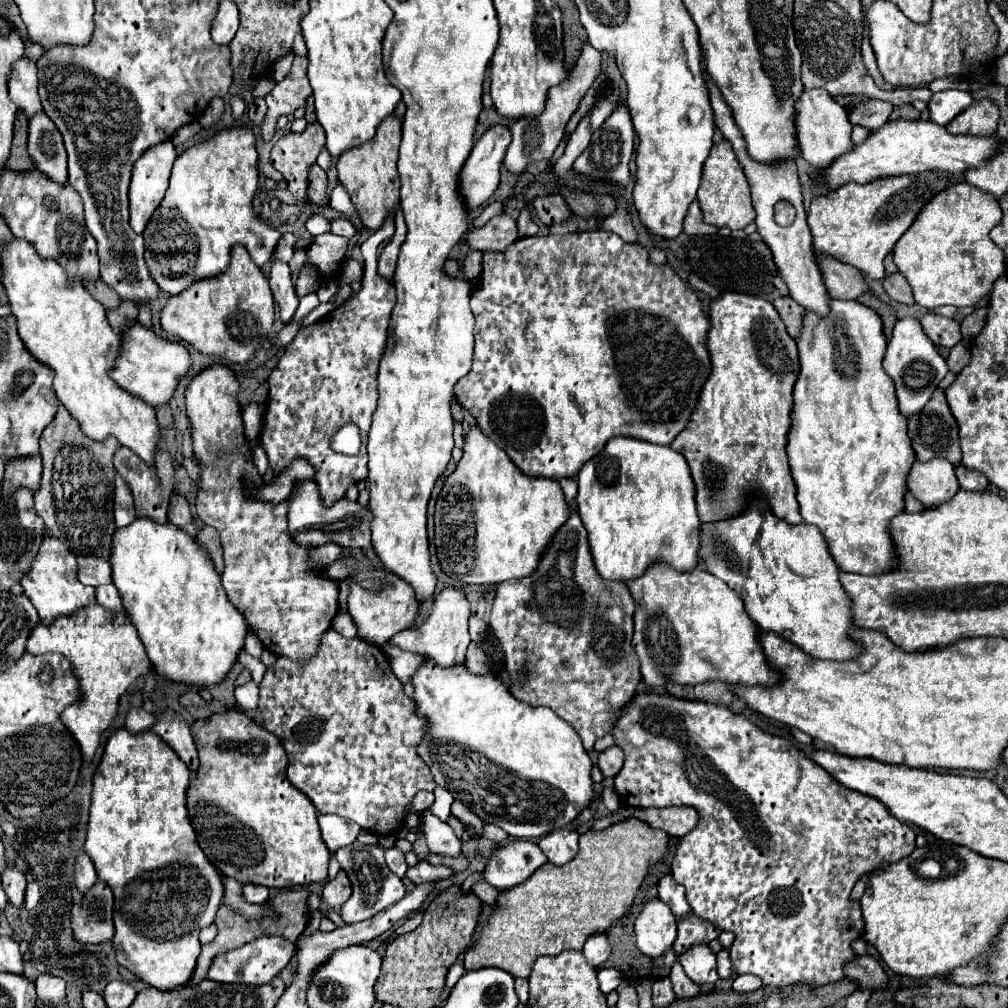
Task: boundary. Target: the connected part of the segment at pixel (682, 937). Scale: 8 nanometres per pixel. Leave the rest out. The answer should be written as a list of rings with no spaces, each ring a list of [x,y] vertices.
[[[689,915],[685,919],[677,921],[677,939],[673,943],[677,953],[683,953],[687,947],[691,947],[691,943],[709,943],[713,939],[717,939],[717,935],[723,931],[721,927],[697,917],[697,915]]]

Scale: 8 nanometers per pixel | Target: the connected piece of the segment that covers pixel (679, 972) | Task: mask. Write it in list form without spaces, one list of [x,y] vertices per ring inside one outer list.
[[[679,961],[673,965],[669,979],[673,981],[673,991],[675,991],[677,999],[683,999],[683,997],[691,999],[691,997],[699,995],[699,991],[701,991],[701,985],[695,985],[695,983],[685,975],[685,971],[683,971],[683,967],[681,967]]]

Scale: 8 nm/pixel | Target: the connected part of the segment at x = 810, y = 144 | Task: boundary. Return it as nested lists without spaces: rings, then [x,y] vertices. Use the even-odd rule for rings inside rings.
[[[803,89],[801,97],[795,103],[795,129],[799,153],[815,169],[827,167],[843,151],[853,147],[851,143],[851,123],[847,119],[847,109],[841,107],[827,91],[823,89]]]

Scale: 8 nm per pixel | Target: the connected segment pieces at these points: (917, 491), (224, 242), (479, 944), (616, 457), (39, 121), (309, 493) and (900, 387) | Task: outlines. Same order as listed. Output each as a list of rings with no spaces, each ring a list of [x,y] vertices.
[[[943,457],[927,463],[915,461],[907,475],[907,491],[925,507],[941,505],[959,491],[955,467]]]
[[[245,125],[217,131],[213,137],[193,147],[187,147],[183,155],[175,159],[169,189],[143,231],[145,261],[153,281],[159,285],[161,291],[165,291],[167,295],[175,295],[197,279],[207,279],[223,273],[230,263],[233,243],[243,243],[251,259],[259,267],[263,267],[271,259],[281,235],[267,221],[259,221],[253,213],[251,201],[257,191],[257,179],[259,171],[257,171],[255,135],[251,127]]]
[[[627,819],[603,831],[585,831],[579,839],[579,851],[569,863],[561,867],[553,863],[545,863],[523,883],[507,891],[499,891],[497,905],[487,925],[483,927],[479,939],[465,951],[467,955],[463,959],[463,967],[467,971],[483,969],[483,967],[499,967],[511,973],[513,977],[529,979],[537,957],[557,955],[565,949],[579,951],[589,935],[605,933],[611,923],[615,923],[617,919],[629,913],[635,893],[643,883],[649,865],[655,865],[659,859],[663,859],[667,851],[669,851],[669,835],[665,831],[655,831],[647,827],[639,819]]]
[[[615,437],[607,441],[595,459],[589,459],[581,467],[577,483],[577,511],[583,519],[583,525],[587,525],[597,571],[605,579],[625,583],[627,579],[643,575],[643,571],[657,561],[665,561],[677,571],[689,571],[697,567],[699,517],[695,509],[695,483],[691,479],[689,465],[679,451],[633,437]]]
[[[37,113],[29,119],[27,147],[37,169],[55,181],[67,181],[67,153],[61,133],[45,113]]]
[[[309,479],[295,481],[295,489],[291,493],[287,509],[287,523],[293,543],[301,547],[321,547],[327,543],[337,543],[343,549],[369,549],[371,545],[371,511],[367,511],[367,507],[361,507],[357,501],[347,499],[341,499],[329,509],[323,507],[319,503],[319,491]]]
[[[911,317],[897,321],[897,325],[893,329],[893,337],[887,343],[887,353],[885,353],[885,359],[883,359],[883,367],[895,383],[899,411],[905,417],[921,411],[927,405],[927,401],[931,399],[931,395],[937,389],[939,381],[949,371],[945,359],[937,353],[931,339],[927,339],[923,329],[919,327],[919,321],[915,321]]]

